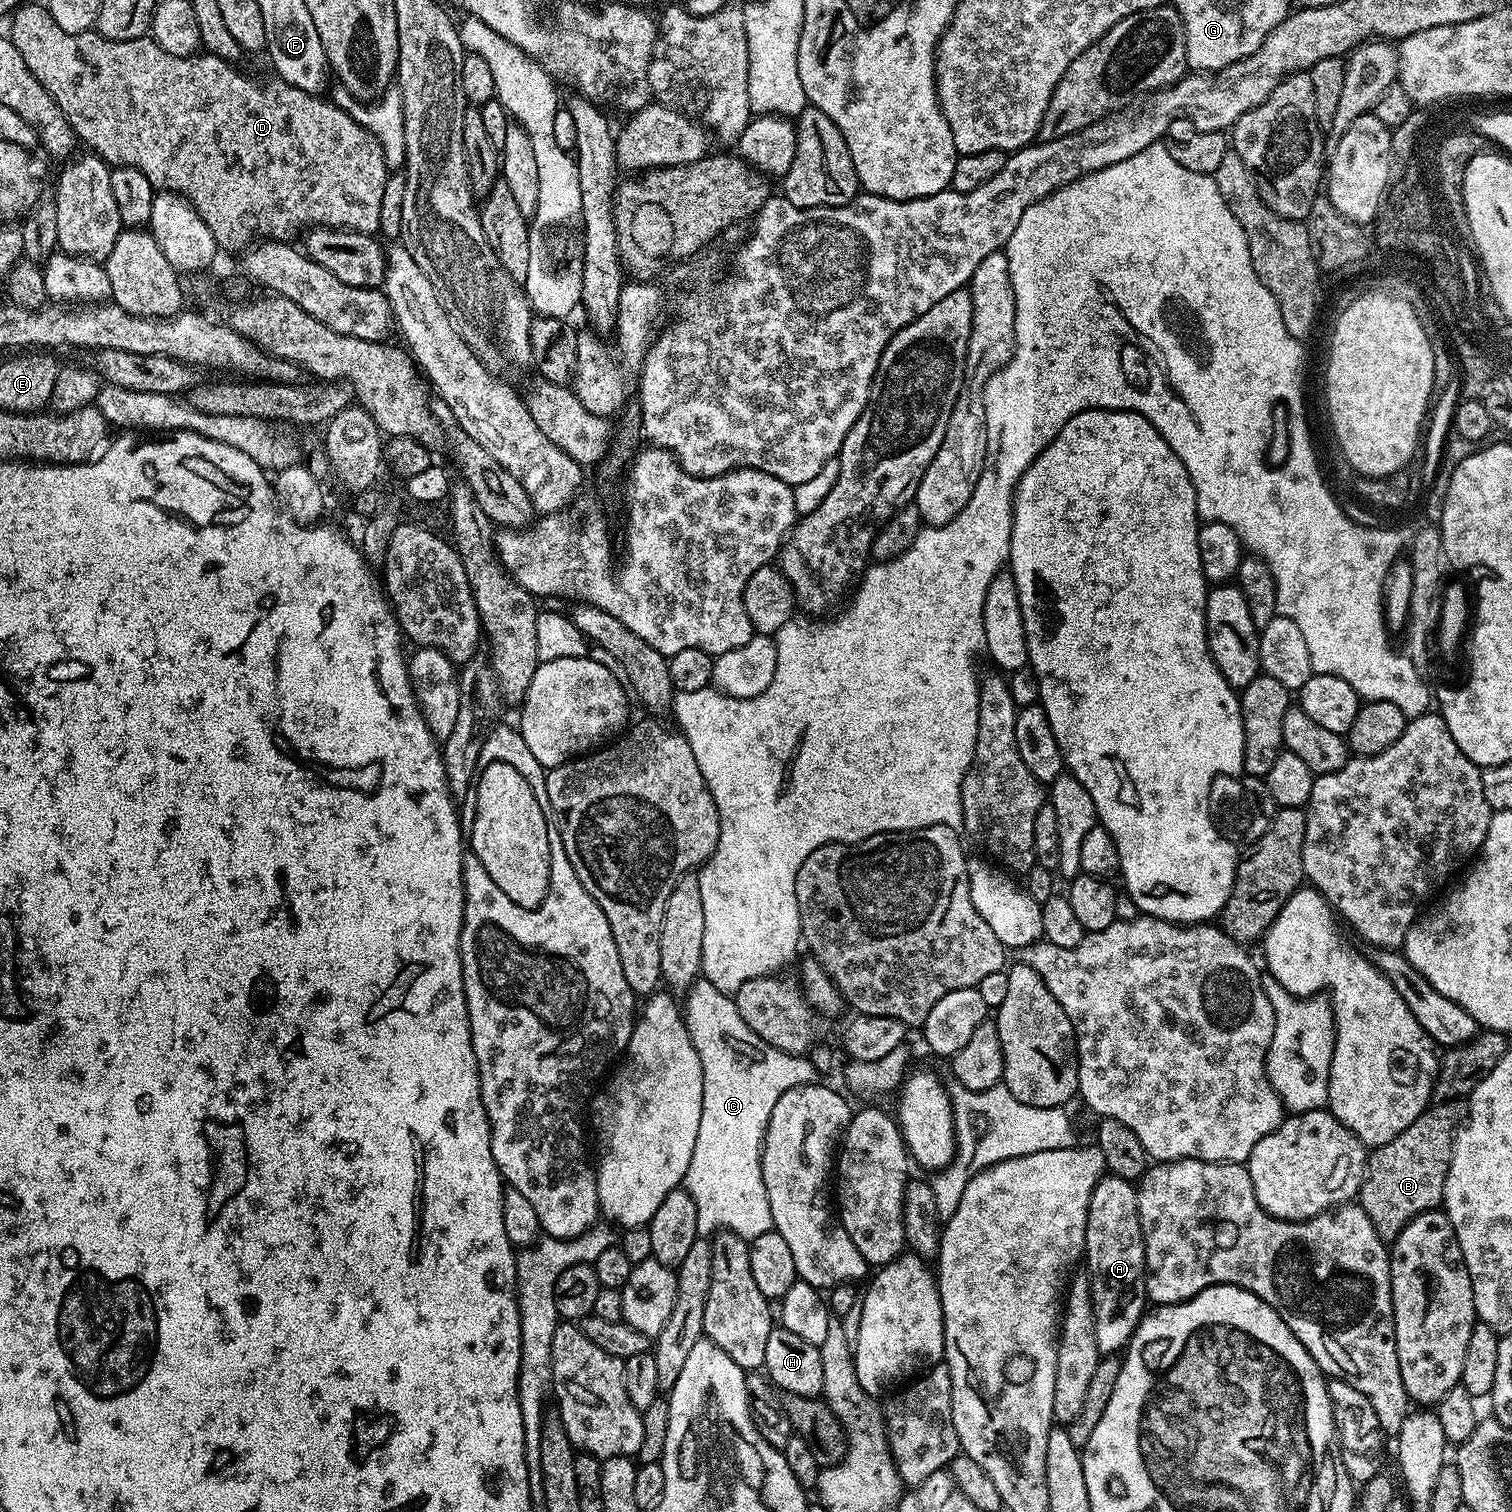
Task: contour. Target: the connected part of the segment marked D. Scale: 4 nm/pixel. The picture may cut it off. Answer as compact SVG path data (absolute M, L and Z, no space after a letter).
M43 3L27 4L11 13L10 38L14 46L18 46L18 54L22 54L26 66L30 66L30 74L34 74L34 78L38 78L42 86L46 86L54 102L58 102L62 114L76 131L77 141L83 147L84 144L88 147L85 149L101 156L112 168L134 166L142 170L146 178L150 178L153 189L161 192L176 192L184 197L193 210L200 215L202 222L210 226L216 247L221 253L243 253L257 238L288 242L293 239L291 236L299 237L305 230L314 228L342 228L350 232L379 233L378 217L382 211L382 190L386 190L386 182L390 175L390 169L384 161L382 146L370 130L363 128L349 112L333 104L331 99L323 95L315 96L306 90L298 90L298 86L290 86L279 78L271 78L272 80L266 81L265 84L259 84L258 81L251 80L246 73L239 72L239 67L235 63L228 63L220 57L209 54L190 56L166 54L162 46L152 41L151 35L139 36L133 40L111 40L95 30L82 34L66 34L66 30L62 30L62 26L54 22L54 18Z

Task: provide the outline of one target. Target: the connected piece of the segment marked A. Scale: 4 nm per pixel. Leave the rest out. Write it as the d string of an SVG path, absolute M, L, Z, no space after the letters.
M1105 1174L1094 1186L1094 1194L1090 1194L1090 1206L1088 1207L1088 1217L1086 1218L1086 1238L1084 1239L1084 1255L1083 1263L1088 1263L1086 1275L1090 1282L1090 1294L1092 1295L1092 1305L1094 1306L1094 1338L1098 1342L1098 1350L1101 1357L1115 1356L1123 1353L1127 1349L1128 1343L1132 1341L1132 1336L1136 1332L1136 1327L1140 1325L1142 1317L1145 1315L1146 1293L1144 1291L1144 1235L1142 1234L1142 1226L1140 1225L1140 1215L1138 1214L1138 1198L1136 1193L1137 1185L1131 1180L1123 1180L1111 1174Z

